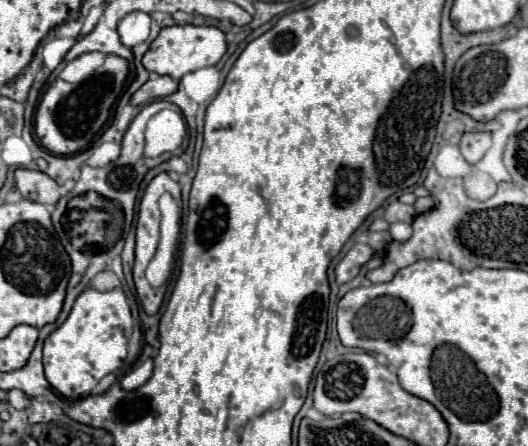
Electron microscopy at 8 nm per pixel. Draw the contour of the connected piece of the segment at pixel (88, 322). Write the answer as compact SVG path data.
M87 287L73 303L69 317L43 345L43 367L51 387L65 399L91 395L93 387L107 373L117 371L127 357L127 341L133 331L133 317L123 289L97 291Z

